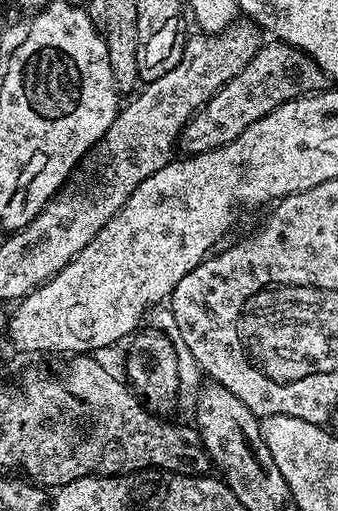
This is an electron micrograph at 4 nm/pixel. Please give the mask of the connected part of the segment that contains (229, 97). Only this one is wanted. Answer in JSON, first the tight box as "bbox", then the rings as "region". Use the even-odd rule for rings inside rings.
{"bbox":[177,42,320,155],"region":[[[280,42],[272,43],[262,45],[247,66],[212,94],[209,101],[183,124],[177,142],[186,155],[205,153],[231,143],[252,122],[283,102],[306,95],[318,85],[320,69],[303,52]]]}

